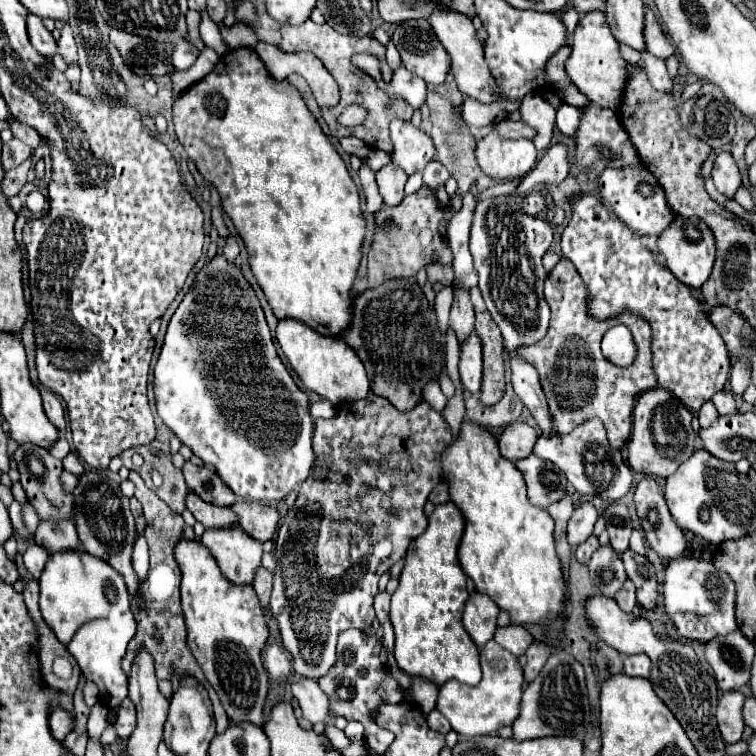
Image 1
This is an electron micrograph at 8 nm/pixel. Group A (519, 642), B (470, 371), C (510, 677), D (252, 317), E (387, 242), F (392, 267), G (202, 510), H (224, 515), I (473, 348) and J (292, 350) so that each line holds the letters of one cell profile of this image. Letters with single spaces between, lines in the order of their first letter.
A
B I
C
D
E F
G H
J

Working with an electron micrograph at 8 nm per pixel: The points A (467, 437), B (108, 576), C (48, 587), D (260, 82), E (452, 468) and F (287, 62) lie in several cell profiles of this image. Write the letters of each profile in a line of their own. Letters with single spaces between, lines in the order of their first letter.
A E
B C
D
F

